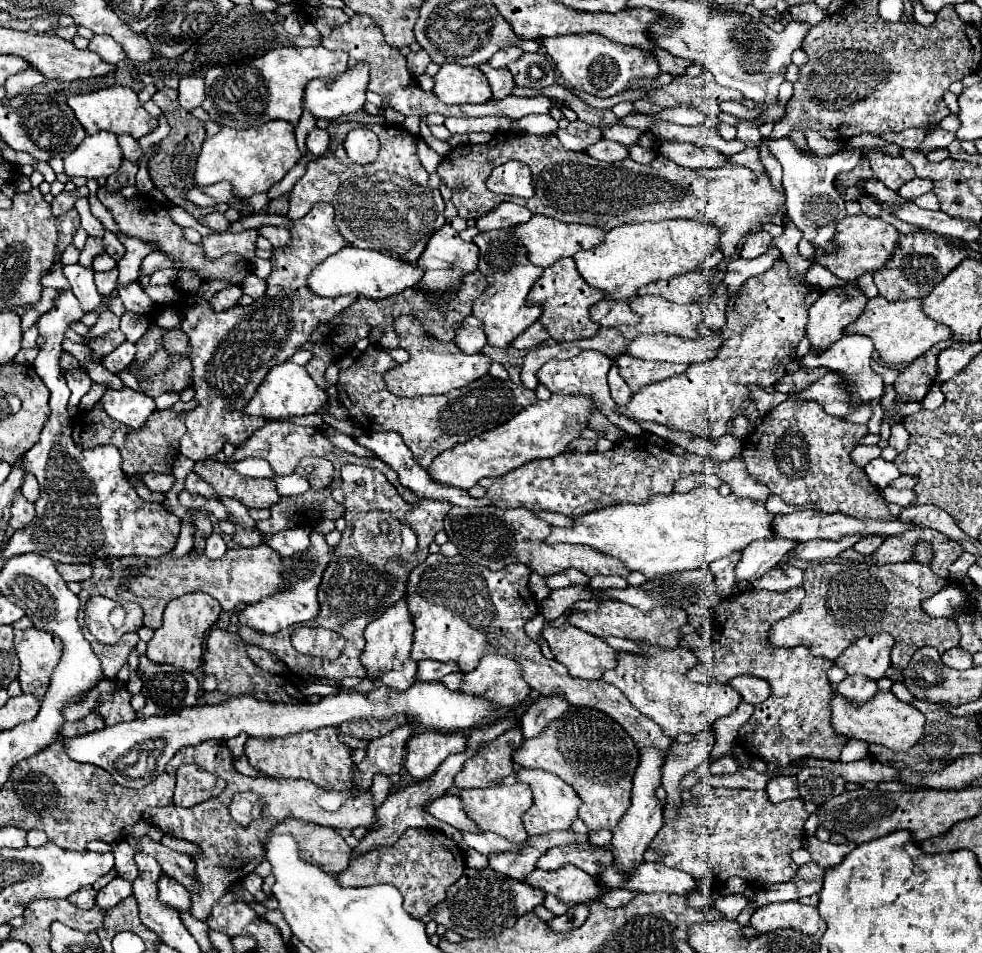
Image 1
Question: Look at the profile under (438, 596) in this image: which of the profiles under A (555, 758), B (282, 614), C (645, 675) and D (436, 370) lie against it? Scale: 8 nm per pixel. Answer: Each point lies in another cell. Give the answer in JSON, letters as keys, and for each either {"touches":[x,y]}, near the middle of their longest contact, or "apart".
{"A":{"touches":[613,719]},"B":"apart","C":{"touches":[637,708]},"D":"apart"}

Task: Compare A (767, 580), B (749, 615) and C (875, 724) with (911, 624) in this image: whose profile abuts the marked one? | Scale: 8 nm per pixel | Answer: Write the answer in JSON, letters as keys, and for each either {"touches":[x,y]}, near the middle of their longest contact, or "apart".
{"A":{"touches":[802,578]},"B":{"touches":[798,645]},"C":"apart"}

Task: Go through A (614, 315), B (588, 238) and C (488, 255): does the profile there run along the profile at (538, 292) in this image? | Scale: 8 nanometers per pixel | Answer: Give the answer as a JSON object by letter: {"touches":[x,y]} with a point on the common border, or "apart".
{"A":{"touches":[589,314]},"B":{"touches":[558,260]},"C":{"touches":[528,293]}}

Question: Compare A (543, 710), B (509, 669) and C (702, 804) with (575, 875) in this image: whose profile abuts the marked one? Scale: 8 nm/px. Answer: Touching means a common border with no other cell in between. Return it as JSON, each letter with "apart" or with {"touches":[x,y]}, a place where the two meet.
{"A":"apart","B":"apart","C":"apart"}

